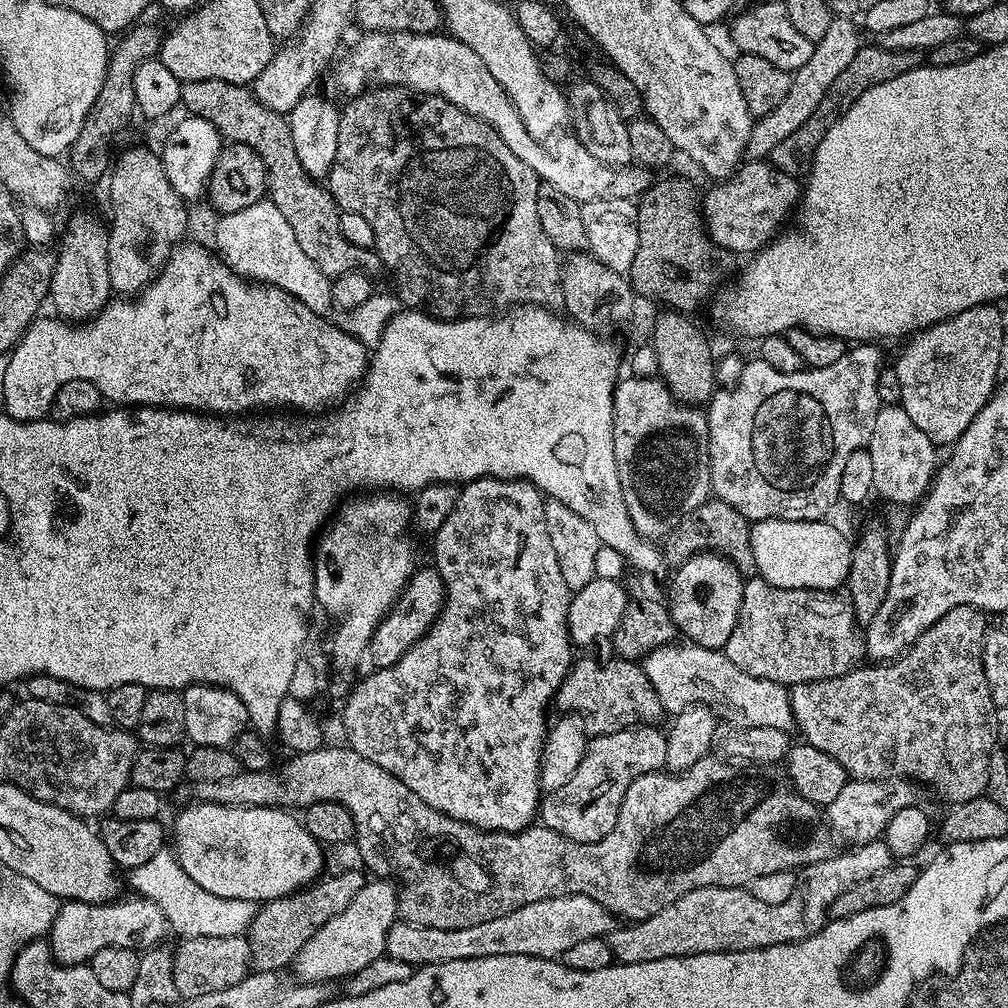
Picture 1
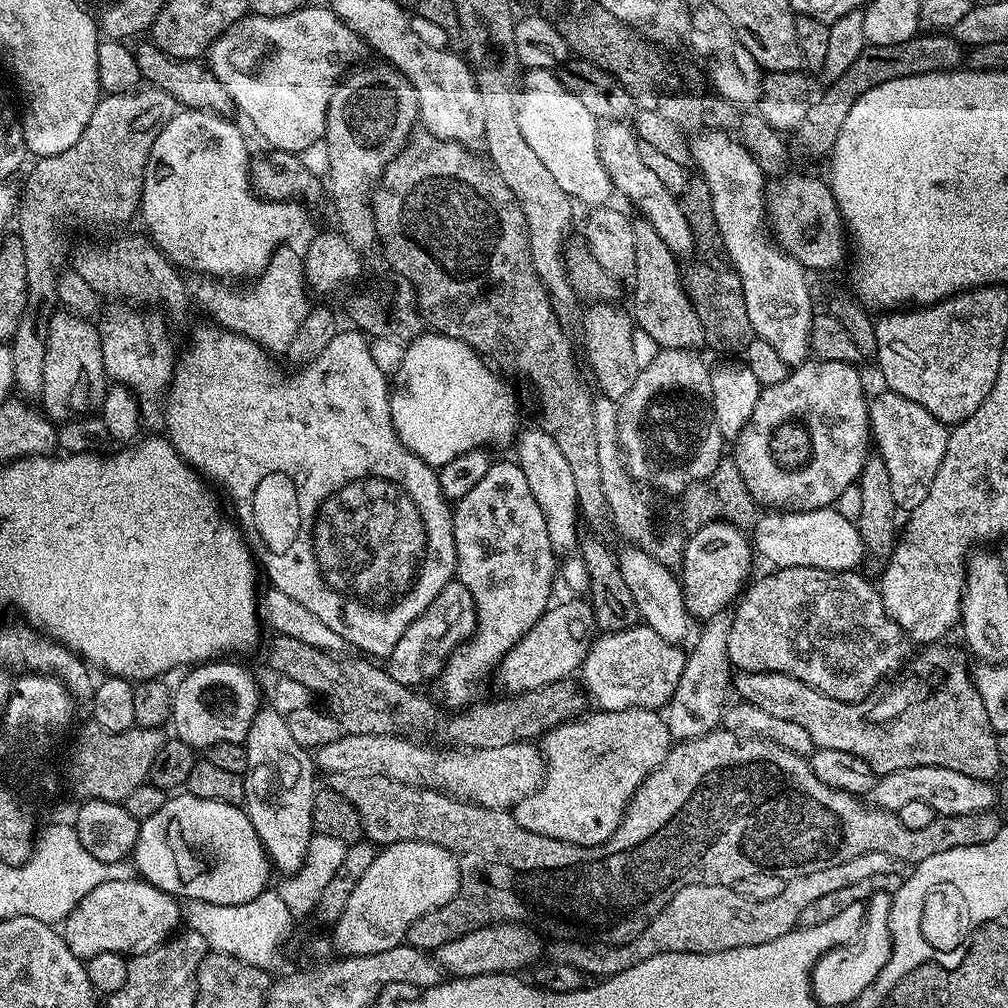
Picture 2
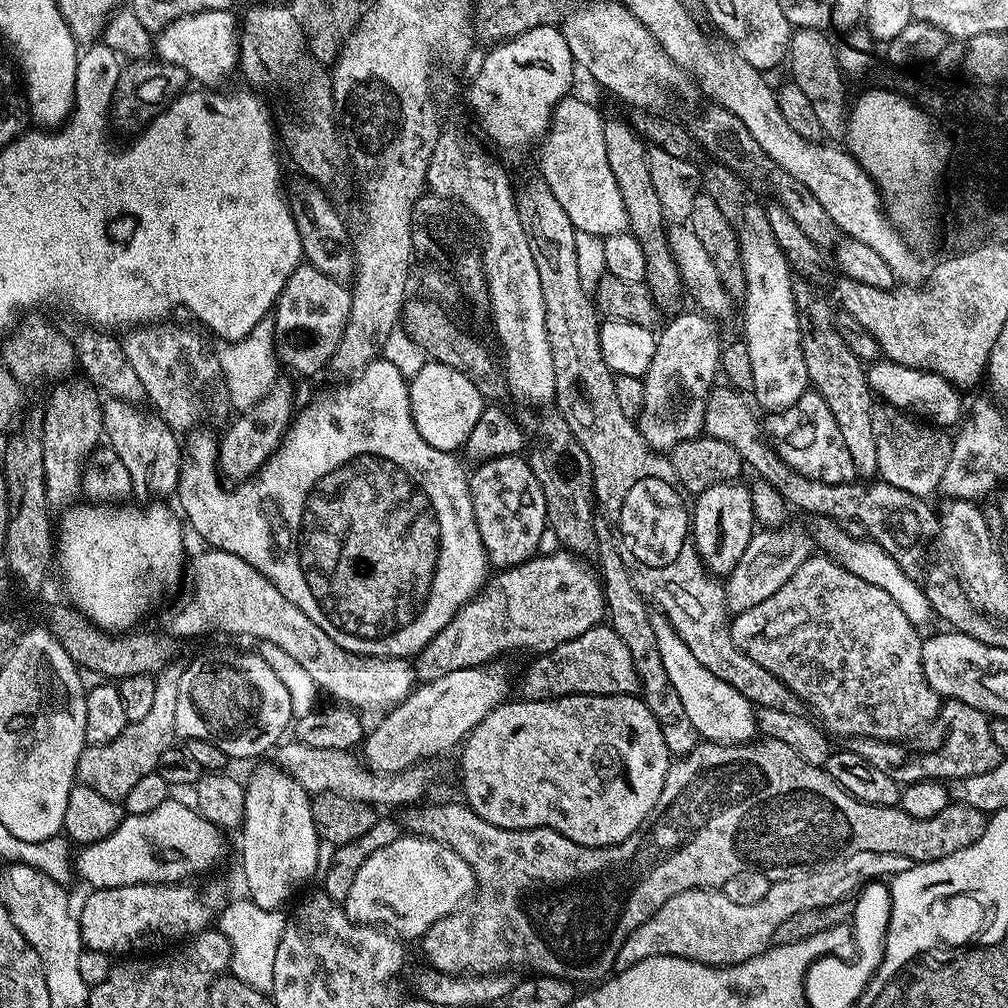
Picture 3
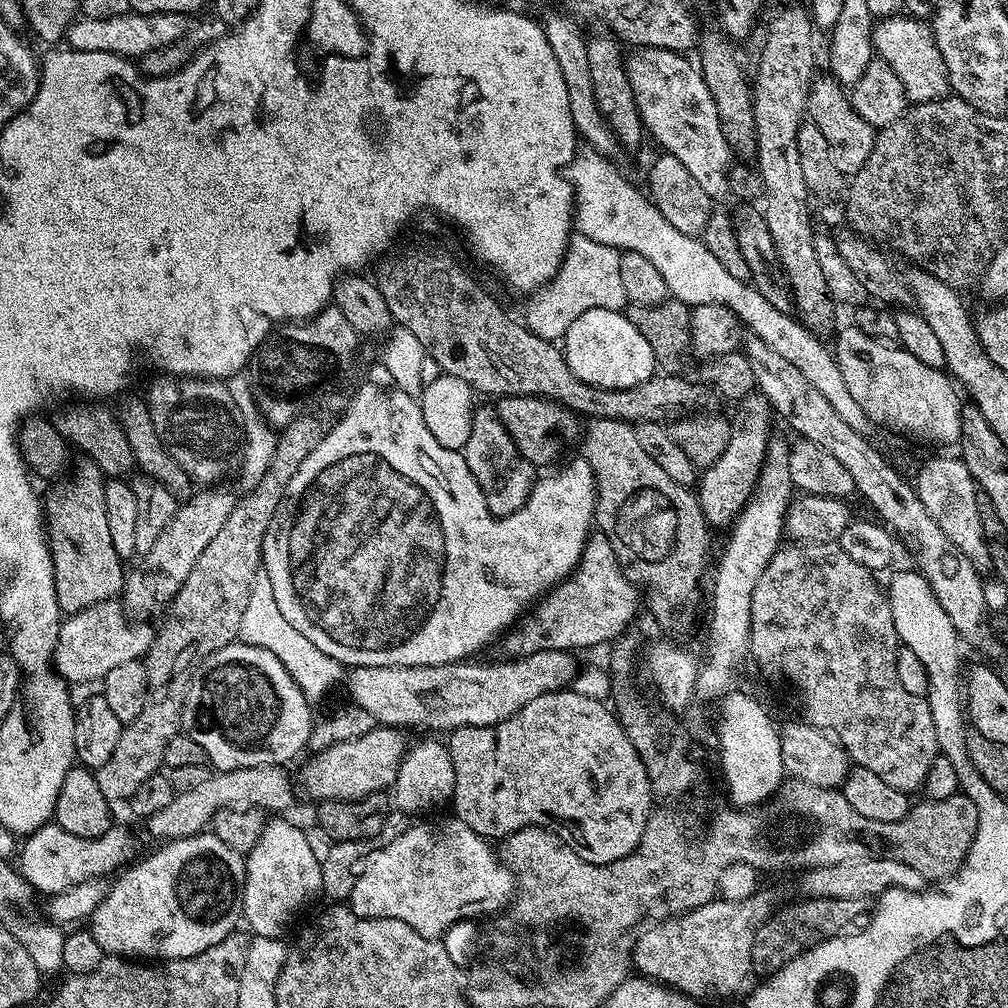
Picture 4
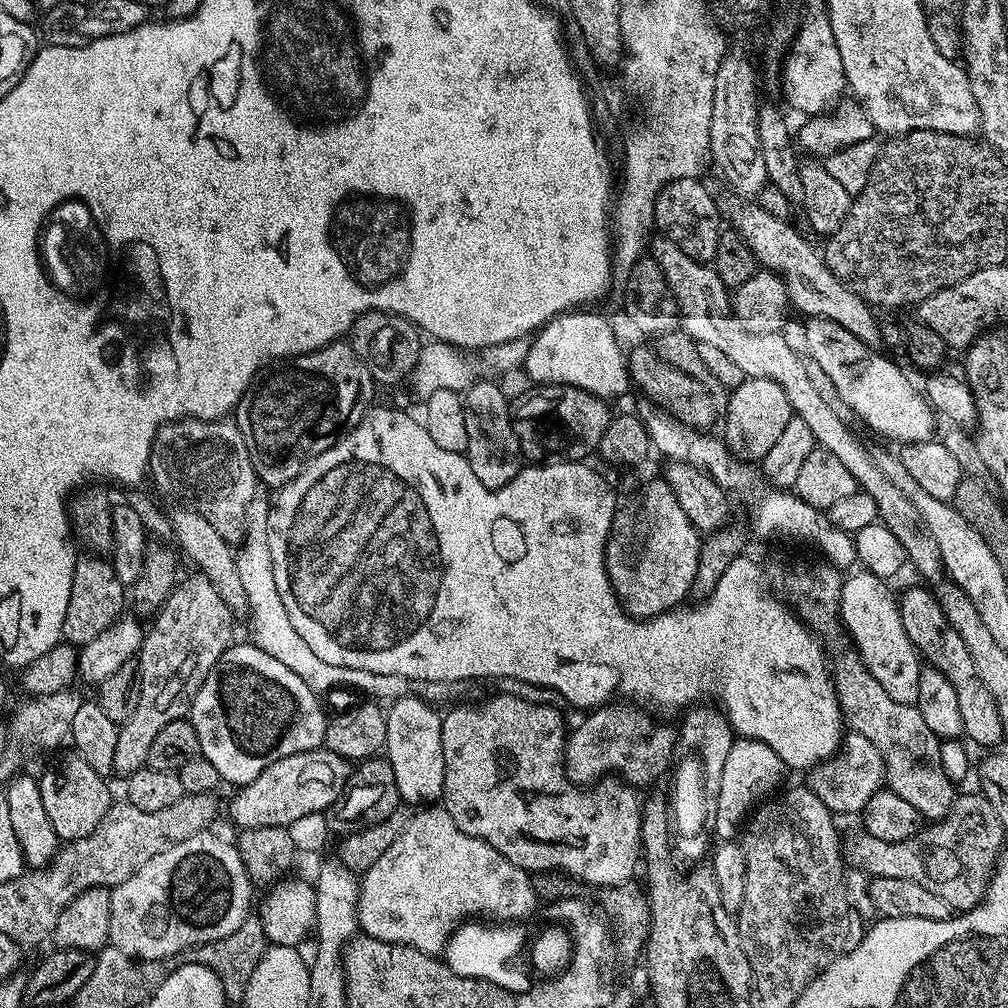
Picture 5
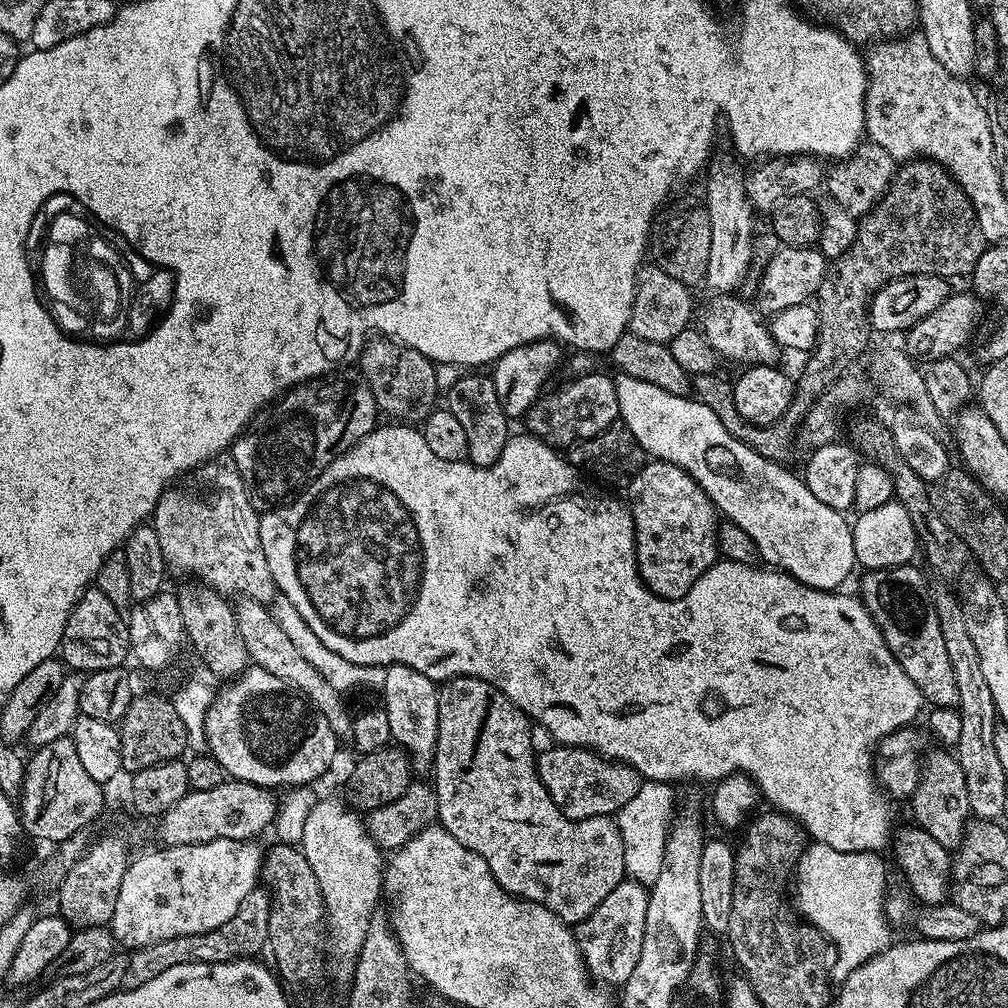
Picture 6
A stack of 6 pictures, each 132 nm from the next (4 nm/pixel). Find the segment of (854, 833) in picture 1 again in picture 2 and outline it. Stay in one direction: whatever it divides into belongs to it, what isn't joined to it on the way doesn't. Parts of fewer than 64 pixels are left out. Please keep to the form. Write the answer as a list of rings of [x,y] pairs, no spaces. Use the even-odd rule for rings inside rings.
[[[910,766],[906,770],[883,773],[872,788],[870,800],[875,807],[897,814],[910,802],[926,802],[936,815],[953,816],[995,809],[998,788],[991,780],[970,778],[970,774],[958,774],[958,770],[946,770],[946,766]]]

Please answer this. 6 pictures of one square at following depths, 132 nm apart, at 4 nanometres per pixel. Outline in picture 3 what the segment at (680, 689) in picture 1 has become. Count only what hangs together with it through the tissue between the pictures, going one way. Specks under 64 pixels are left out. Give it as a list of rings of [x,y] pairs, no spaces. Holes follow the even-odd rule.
[[[597,626],[586,630],[586,634],[533,660],[536,661],[529,666],[528,673],[520,684],[519,695],[525,700],[551,700],[554,696],[572,696],[575,692],[587,696],[622,696],[635,693],[640,686],[640,676],[636,672],[634,658],[630,658],[630,650],[626,650],[626,644],[610,626]]]

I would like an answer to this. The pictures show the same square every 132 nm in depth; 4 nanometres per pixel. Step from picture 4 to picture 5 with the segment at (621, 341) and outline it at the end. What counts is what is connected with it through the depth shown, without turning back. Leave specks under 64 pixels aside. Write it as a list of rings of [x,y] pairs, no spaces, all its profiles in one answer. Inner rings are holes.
[[[570,310],[549,320],[531,339],[532,344],[524,359],[524,372],[536,384],[568,384],[607,400],[622,395],[632,384],[627,355],[621,350],[611,324],[592,310]]]

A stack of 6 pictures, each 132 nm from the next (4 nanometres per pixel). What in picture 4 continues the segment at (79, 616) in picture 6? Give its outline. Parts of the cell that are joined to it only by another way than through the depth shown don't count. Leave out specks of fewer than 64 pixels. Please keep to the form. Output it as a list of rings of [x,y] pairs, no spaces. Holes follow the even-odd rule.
[[[81,460],[76,476],[61,479],[55,485],[57,488],[42,500],[56,597],[64,614],[81,612],[103,600],[119,597],[126,577],[125,561],[110,543],[110,529],[106,523],[105,474],[93,460]]]

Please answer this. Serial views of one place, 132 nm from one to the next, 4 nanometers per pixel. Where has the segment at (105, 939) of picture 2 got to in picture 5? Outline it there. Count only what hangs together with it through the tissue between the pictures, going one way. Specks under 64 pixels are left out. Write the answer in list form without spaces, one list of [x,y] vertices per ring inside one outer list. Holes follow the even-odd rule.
[[[212,830],[200,832],[197,836],[186,838],[186,842],[170,845],[162,854],[154,854],[126,882],[111,889],[110,898],[110,934],[109,945],[131,960],[166,960],[187,953],[190,948],[200,944],[214,942],[218,938],[226,938],[226,934],[234,934],[238,926],[249,916],[252,904],[254,885],[248,879],[242,866],[242,858],[238,854],[235,843],[215,836]]]

